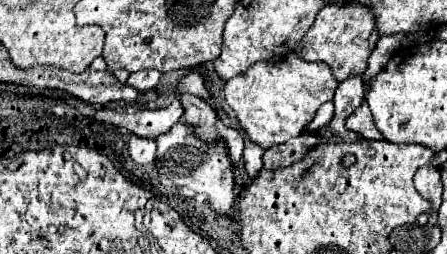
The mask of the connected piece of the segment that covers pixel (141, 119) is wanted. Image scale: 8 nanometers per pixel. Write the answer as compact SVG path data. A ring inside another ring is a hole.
M174 100L166 108L140 110L136 114L118 114L115 110L102 108L97 110L92 118L112 124L116 128L126 128L130 134L136 134L140 138L158 138L160 134L166 134L182 118L182 114L184 110L180 100Z

